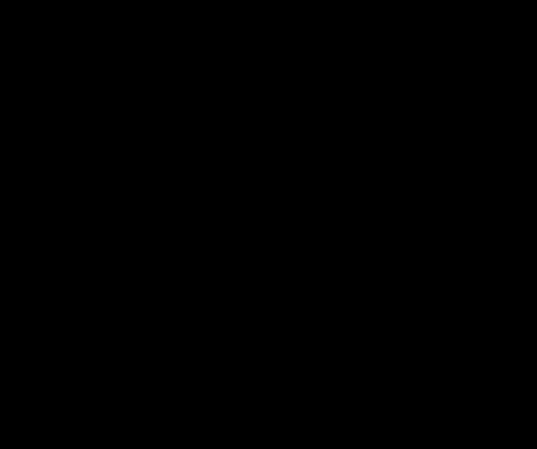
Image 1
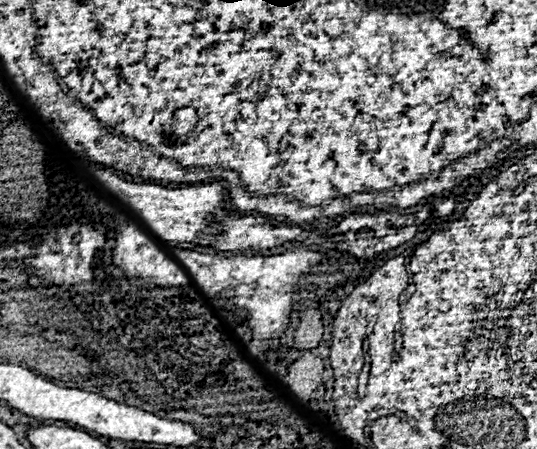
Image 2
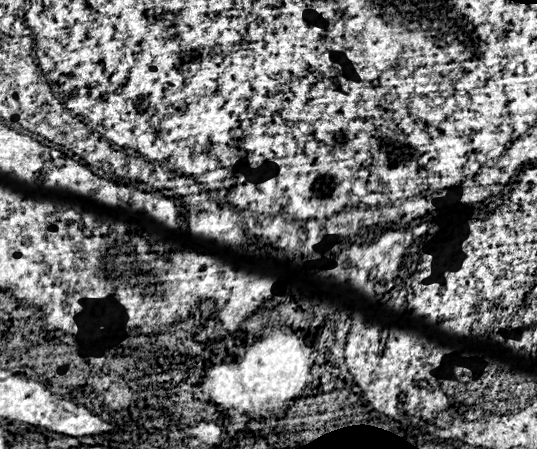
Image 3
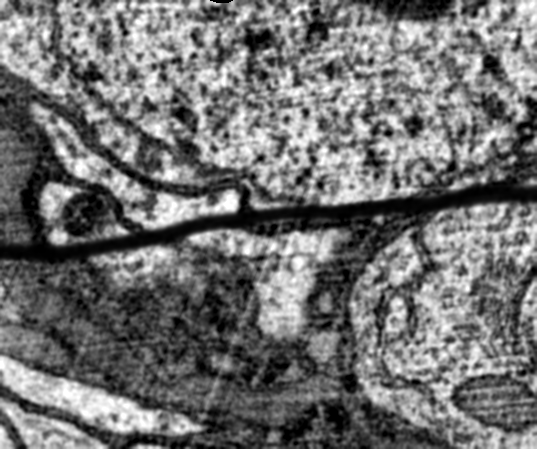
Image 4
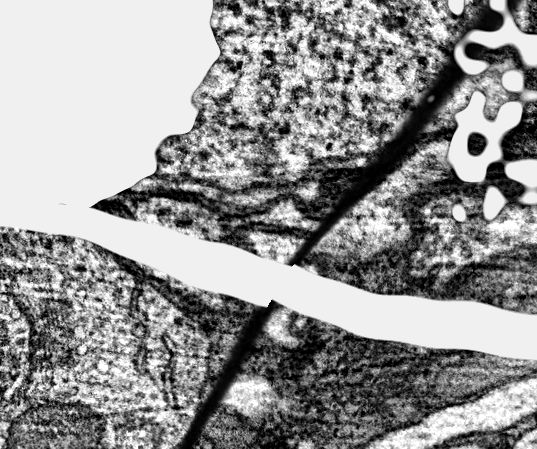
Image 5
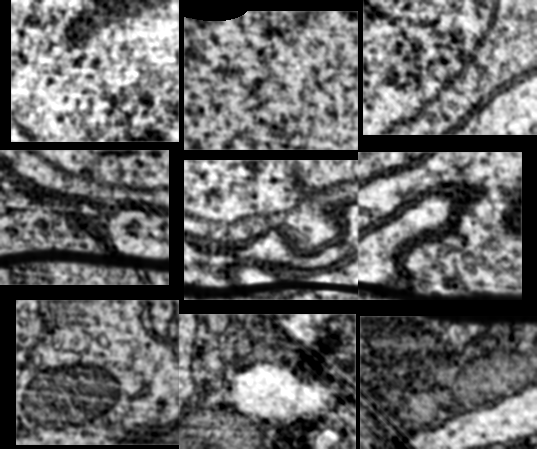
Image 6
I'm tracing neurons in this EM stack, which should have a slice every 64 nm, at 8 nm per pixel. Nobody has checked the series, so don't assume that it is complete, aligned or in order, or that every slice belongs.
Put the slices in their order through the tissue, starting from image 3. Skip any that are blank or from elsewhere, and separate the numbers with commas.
3, 6, 5, 2, 4

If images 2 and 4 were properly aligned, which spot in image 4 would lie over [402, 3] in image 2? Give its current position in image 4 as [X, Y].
[409, 8]

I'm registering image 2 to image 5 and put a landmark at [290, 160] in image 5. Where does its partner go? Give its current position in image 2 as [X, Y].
[255, 173]

